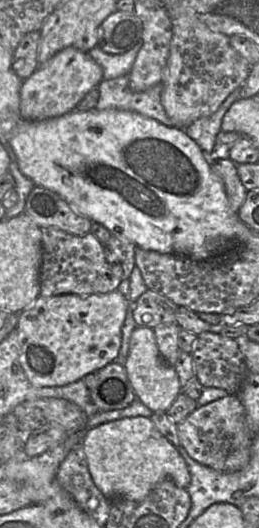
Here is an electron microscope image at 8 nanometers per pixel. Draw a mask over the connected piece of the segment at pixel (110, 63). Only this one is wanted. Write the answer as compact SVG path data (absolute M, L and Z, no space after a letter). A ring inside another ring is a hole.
M141 40L129 51L123 54L109 54L102 51L96 45L91 51L90 56L99 64L103 70L103 80L111 80L120 76L127 75L138 55L142 46Z

